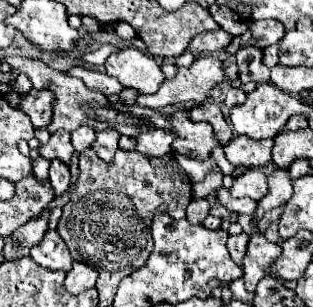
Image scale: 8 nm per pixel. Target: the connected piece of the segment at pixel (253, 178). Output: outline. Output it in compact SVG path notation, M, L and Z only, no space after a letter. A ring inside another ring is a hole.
M249 168L245 174L235 178L231 194L237 198L249 196L259 202L267 194L267 176L259 168Z

